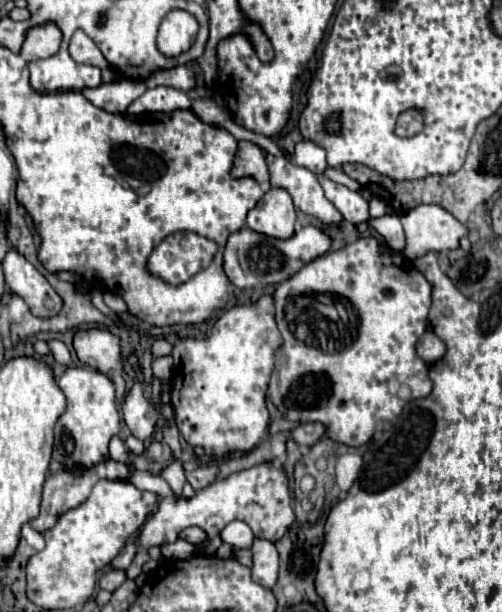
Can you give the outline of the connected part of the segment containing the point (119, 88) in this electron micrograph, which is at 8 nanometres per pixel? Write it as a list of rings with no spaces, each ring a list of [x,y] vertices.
[[[119,80],[101,84],[97,88],[83,88],[81,94],[97,108],[111,112],[111,114],[123,114],[129,104],[139,98],[147,86],[143,82],[131,82],[131,80]]]

